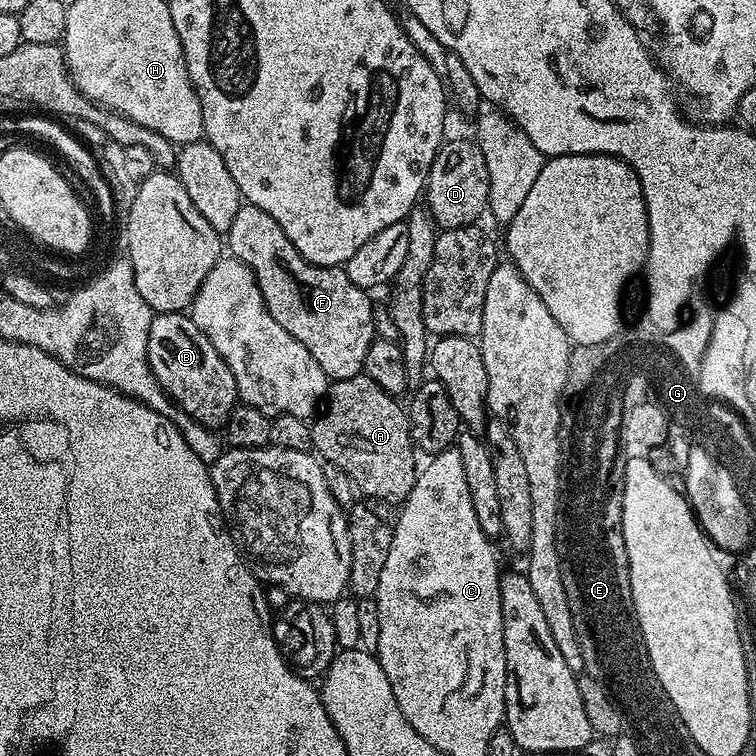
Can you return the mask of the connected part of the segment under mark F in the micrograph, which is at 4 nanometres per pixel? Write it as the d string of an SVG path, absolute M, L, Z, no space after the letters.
M244 202L241 203L234 222L230 225L230 230L226 233L226 248L228 248L235 259L240 260L256 276L258 290L262 290L262 298L266 302L266 310L270 310L270 318L286 330L286 334L298 338L306 350L310 350L314 362L322 366L322 370L329 378L335 382L354 378L361 375L364 371L366 362L366 350L370 350L376 331L372 325L372 310L374 301L371 300L369 293L365 289L354 286L350 282L347 271L343 267L323 268L317 264L306 262L298 250L294 250L294 242L282 234L282 226L266 214L266 210L258 210L258 206Z

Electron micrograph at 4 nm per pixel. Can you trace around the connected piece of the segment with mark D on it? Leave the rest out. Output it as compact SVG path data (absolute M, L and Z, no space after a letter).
M452 138L444 141L428 168L424 204L439 229L469 227L487 211L489 178L486 162L478 144L470 139Z

